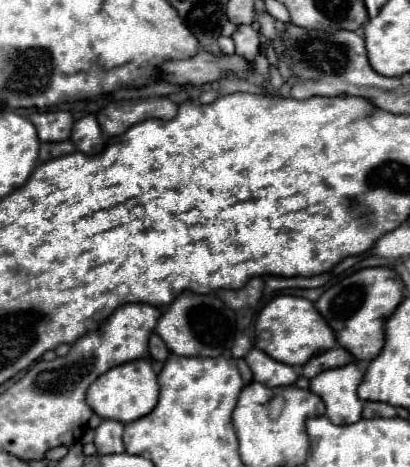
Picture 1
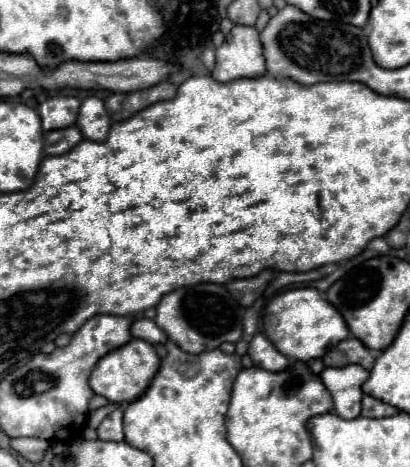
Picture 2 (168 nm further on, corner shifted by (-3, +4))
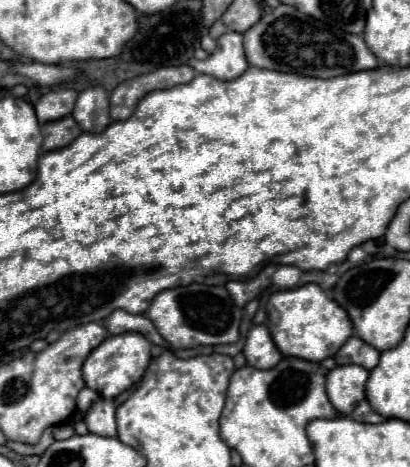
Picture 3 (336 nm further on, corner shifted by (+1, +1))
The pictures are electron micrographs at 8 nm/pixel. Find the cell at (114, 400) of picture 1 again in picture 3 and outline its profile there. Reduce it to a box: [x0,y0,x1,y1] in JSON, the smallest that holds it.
[83,332,151,400]

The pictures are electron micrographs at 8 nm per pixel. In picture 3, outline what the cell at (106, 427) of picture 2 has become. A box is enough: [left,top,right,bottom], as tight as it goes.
[83,398,117,436]

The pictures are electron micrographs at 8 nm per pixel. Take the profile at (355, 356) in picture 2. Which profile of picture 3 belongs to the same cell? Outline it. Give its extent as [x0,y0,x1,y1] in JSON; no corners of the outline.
[335,336,379,370]

